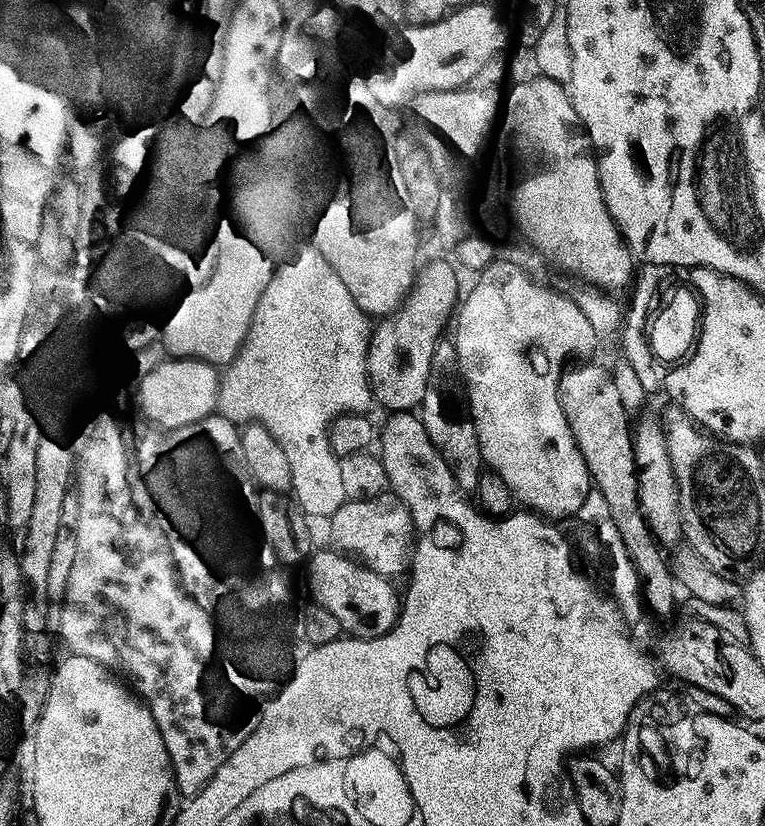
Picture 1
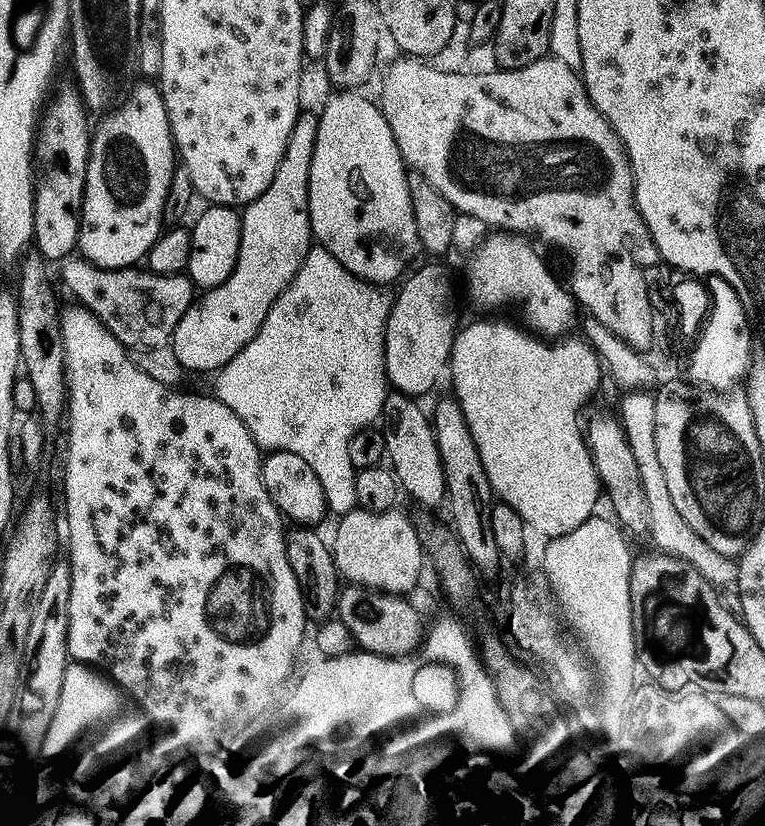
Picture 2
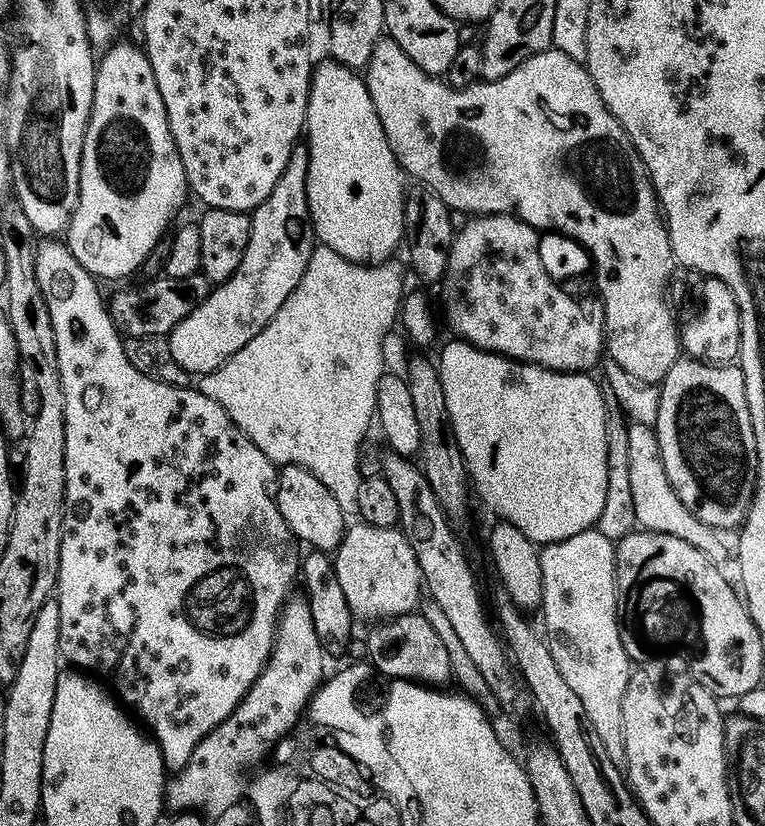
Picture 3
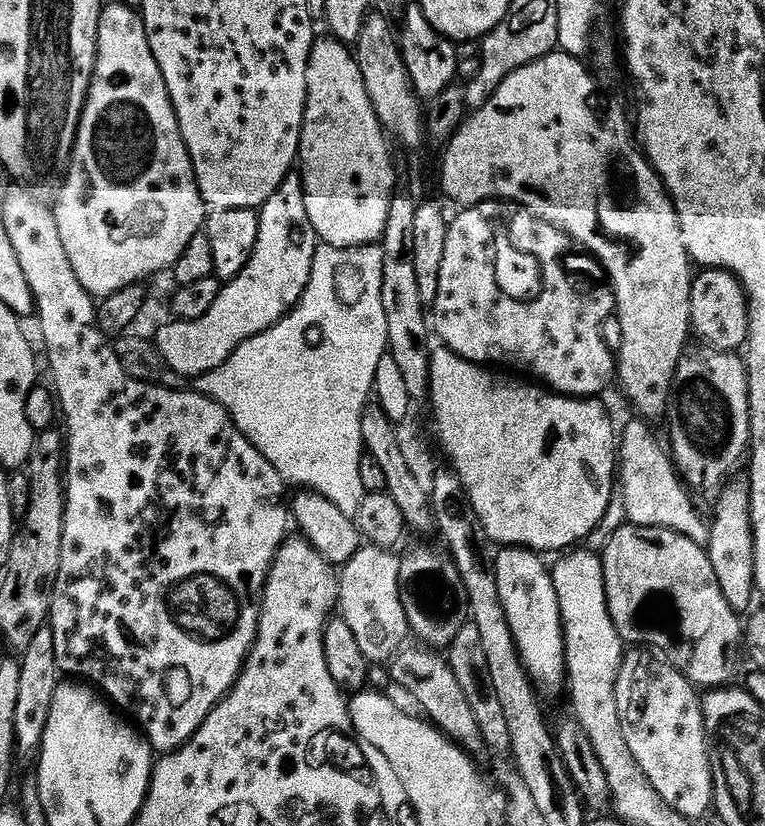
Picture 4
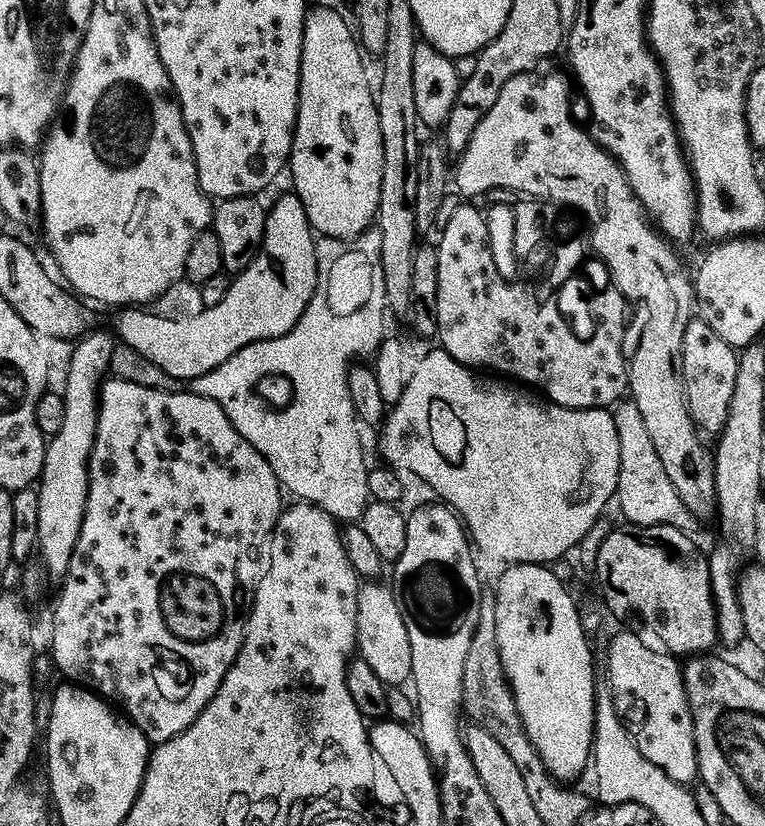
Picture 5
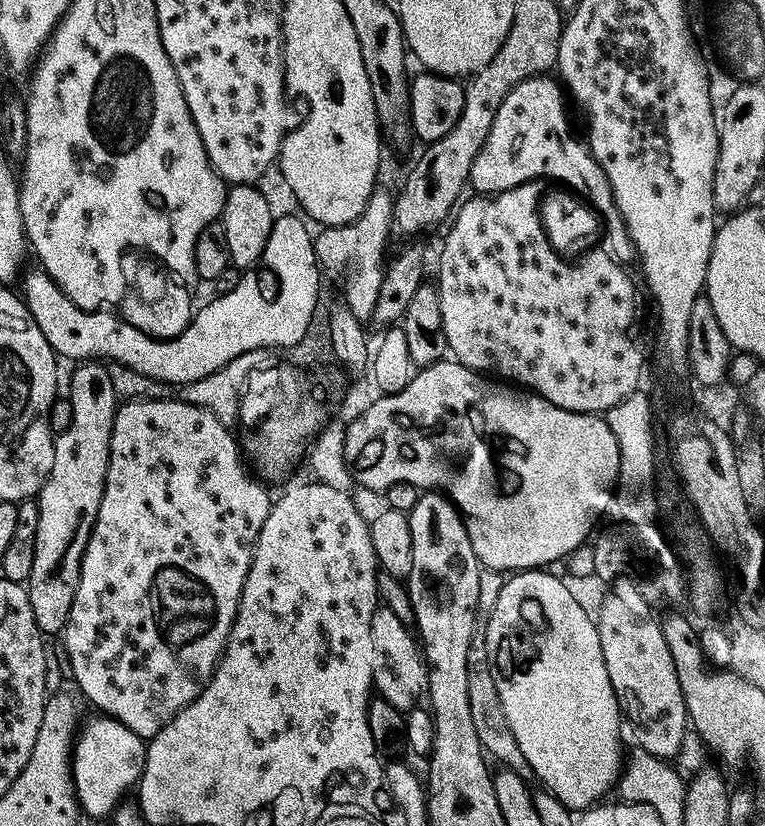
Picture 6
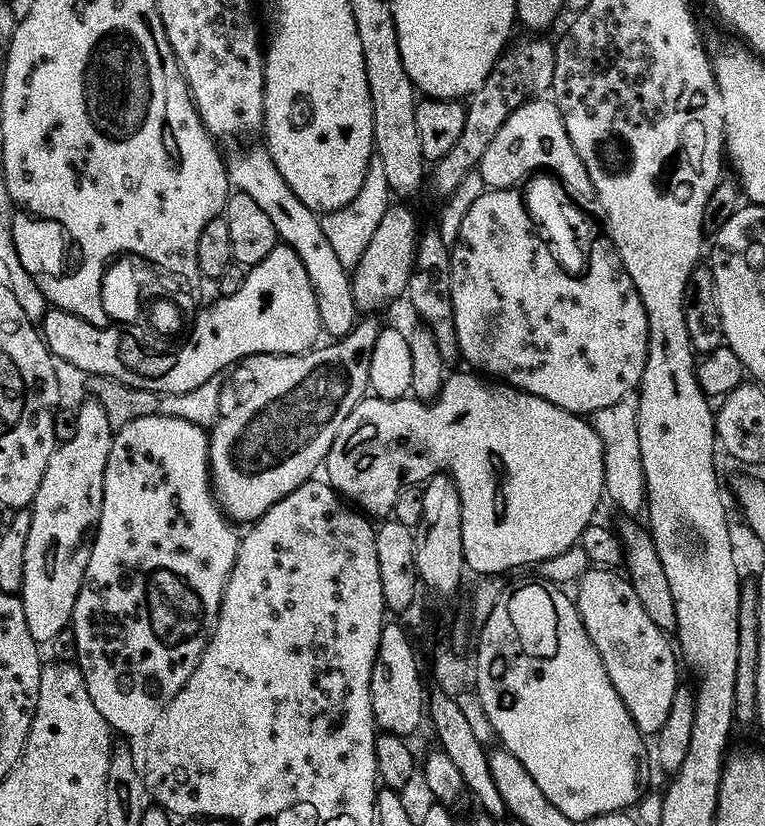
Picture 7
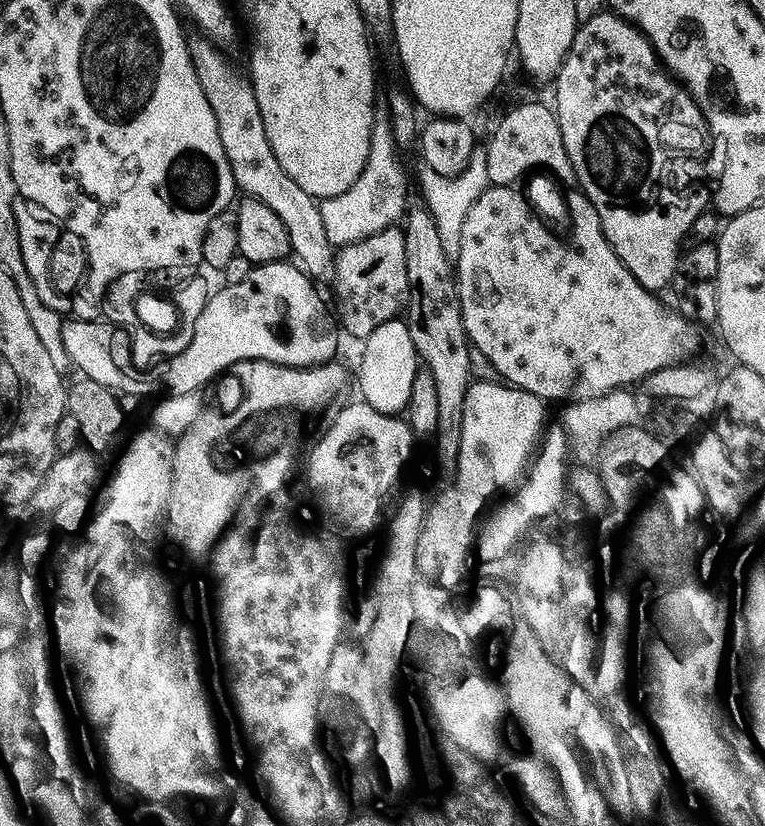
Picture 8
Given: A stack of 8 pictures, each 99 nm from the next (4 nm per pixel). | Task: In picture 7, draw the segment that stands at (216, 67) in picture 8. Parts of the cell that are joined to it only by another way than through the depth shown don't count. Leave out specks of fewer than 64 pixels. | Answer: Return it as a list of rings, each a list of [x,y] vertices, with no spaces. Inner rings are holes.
[[[267,147],[248,148],[245,152],[236,152],[227,157],[228,182],[235,191],[250,194],[258,207],[274,222],[277,237],[287,247],[293,248],[302,258],[302,266],[306,266],[306,274],[310,278],[310,286],[318,302],[318,318],[320,327],[329,337],[339,338],[345,336],[351,328],[358,323],[358,309],[352,293],[352,277],[349,269],[334,254],[329,240],[320,225],[320,216],[313,212],[290,186],[286,186],[286,178],[274,166],[274,158],[269,154]]]

